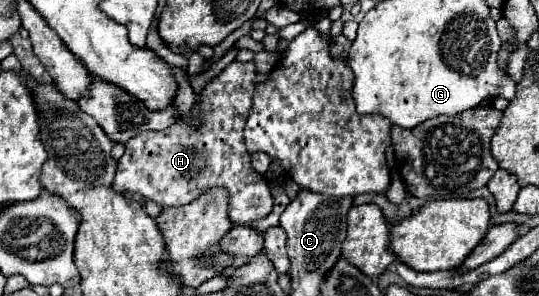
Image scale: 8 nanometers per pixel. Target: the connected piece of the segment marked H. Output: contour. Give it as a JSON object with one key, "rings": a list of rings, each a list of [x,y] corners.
{"rings":[[[234,61],[214,81],[210,81],[206,85],[206,89],[200,93],[200,97],[196,97],[196,99],[200,99],[202,127],[194,129],[194,127],[186,125],[186,119],[190,117],[190,115],[186,115],[186,117],[180,117],[166,131],[146,131],[142,135],[130,139],[130,143],[126,143],[126,153],[118,161],[114,189],[138,193],[146,199],[156,201],[160,207],[180,207],[180,205],[188,205],[190,201],[194,201],[198,195],[206,193],[208,189],[226,187],[230,191],[230,211],[228,213],[236,225],[248,225],[252,221],[266,217],[272,211],[274,197],[272,197],[264,177],[252,169],[250,155],[244,147],[244,135],[242,135],[248,113],[250,113],[254,87],[256,87],[252,81],[254,77],[256,77],[256,71],[254,71],[252,61],[238,63],[238,69],[236,69],[236,61]]]}

